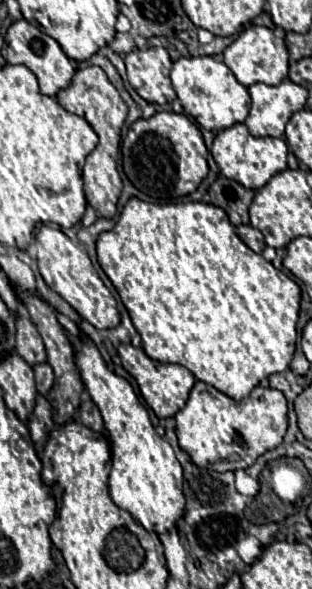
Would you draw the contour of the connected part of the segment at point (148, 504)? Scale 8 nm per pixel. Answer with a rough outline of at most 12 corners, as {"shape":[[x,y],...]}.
{"shape":[[82,338],[112,448],[110,496],[146,530],[186,512],[182,466],[130,382]]}

